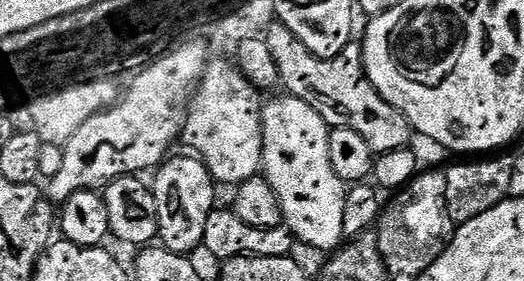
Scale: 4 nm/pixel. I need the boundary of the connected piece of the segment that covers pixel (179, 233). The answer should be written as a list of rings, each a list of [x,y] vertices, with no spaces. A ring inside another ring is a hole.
[[[169,156],[155,170],[154,192],[158,203],[159,244],[175,253],[192,255],[195,254],[196,248],[199,250],[204,244],[206,219],[210,219],[213,209],[218,205],[216,201],[218,185],[199,157],[187,156]]]

